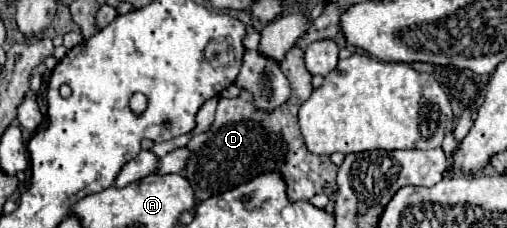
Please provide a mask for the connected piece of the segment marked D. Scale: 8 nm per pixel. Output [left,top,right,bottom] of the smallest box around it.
[183,48,339,202]

